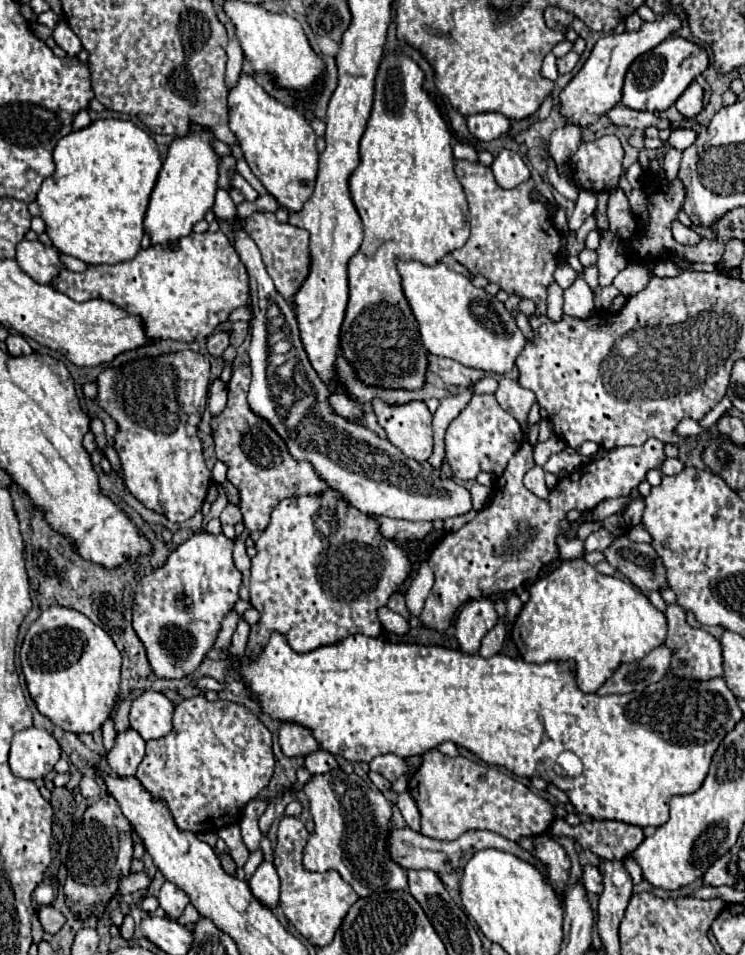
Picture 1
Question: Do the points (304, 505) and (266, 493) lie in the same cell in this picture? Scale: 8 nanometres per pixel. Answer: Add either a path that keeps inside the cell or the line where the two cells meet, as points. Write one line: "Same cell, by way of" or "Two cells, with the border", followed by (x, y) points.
Two cells, with the border (258, 533), (267, 528), (271, 512), (281, 500), (289, 496), (319, 495), (321, 492), (326, 491), (328, 486)

